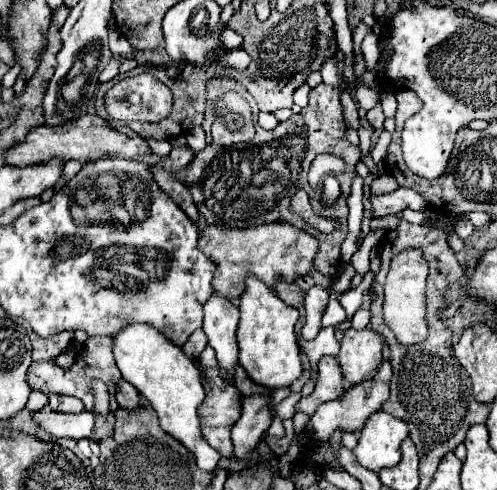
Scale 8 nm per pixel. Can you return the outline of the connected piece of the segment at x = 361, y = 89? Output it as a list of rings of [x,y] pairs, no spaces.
[[[359,85],[355,92],[356,99],[358,101],[359,107],[370,110],[379,101],[379,93],[373,89],[368,88],[365,85]]]

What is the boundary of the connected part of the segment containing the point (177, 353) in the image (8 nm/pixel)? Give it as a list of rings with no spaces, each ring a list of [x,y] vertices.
[[[128,324],[112,338],[112,342],[114,358],[122,372],[122,378],[130,382],[158,412],[164,432],[180,440],[196,456],[196,466],[200,470],[214,472],[220,454],[208,446],[200,432],[198,406],[204,400],[204,388],[196,364],[182,352],[180,346],[170,344],[164,334],[150,324]]]

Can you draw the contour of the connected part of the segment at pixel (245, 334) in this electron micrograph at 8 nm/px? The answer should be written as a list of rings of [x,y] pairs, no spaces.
[[[248,276],[246,288],[240,296],[240,324],[238,324],[238,346],[240,346],[240,366],[248,376],[270,390],[290,386],[302,374],[302,362],[298,354],[294,324],[300,318],[300,312],[284,304],[276,292],[262,284],[262,280]]]

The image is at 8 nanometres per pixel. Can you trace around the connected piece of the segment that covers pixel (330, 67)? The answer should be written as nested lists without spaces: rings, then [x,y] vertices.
[[[327,59],[320,72],[323,82],[336,87],[340,87],[342,85],[342,77],[338,73],[334,59]]]

